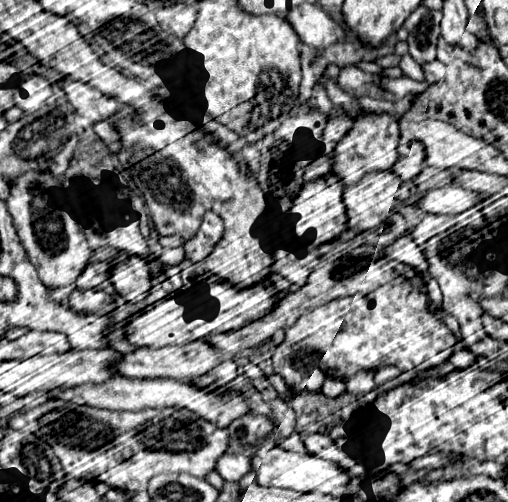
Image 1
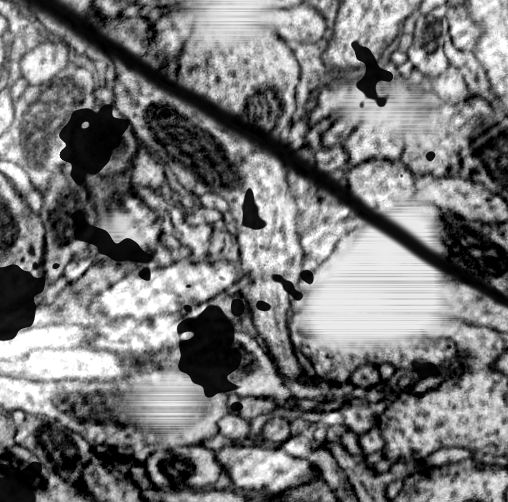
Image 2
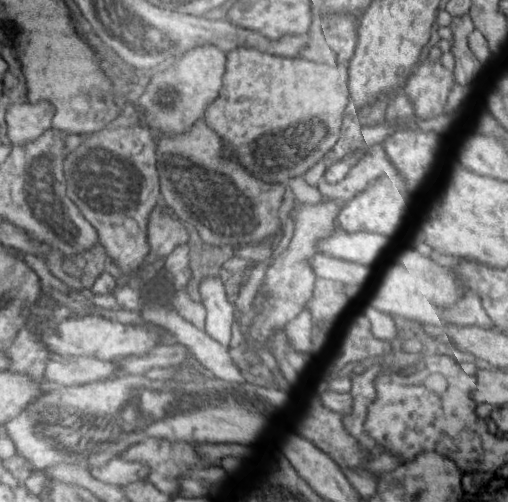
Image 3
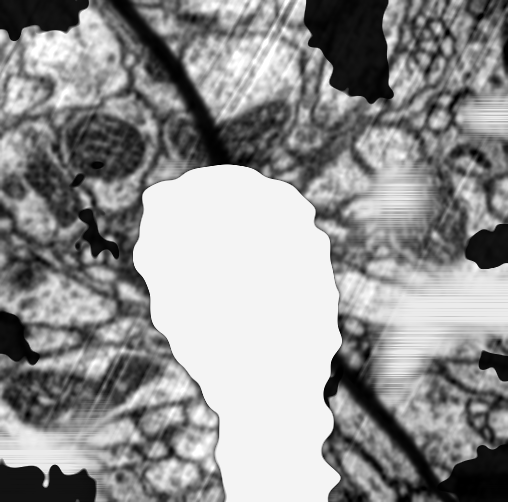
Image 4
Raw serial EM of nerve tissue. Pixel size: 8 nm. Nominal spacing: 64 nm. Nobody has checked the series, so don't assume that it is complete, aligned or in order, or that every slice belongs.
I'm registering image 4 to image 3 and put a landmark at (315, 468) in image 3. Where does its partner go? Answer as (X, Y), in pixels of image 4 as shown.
(363, 471)

